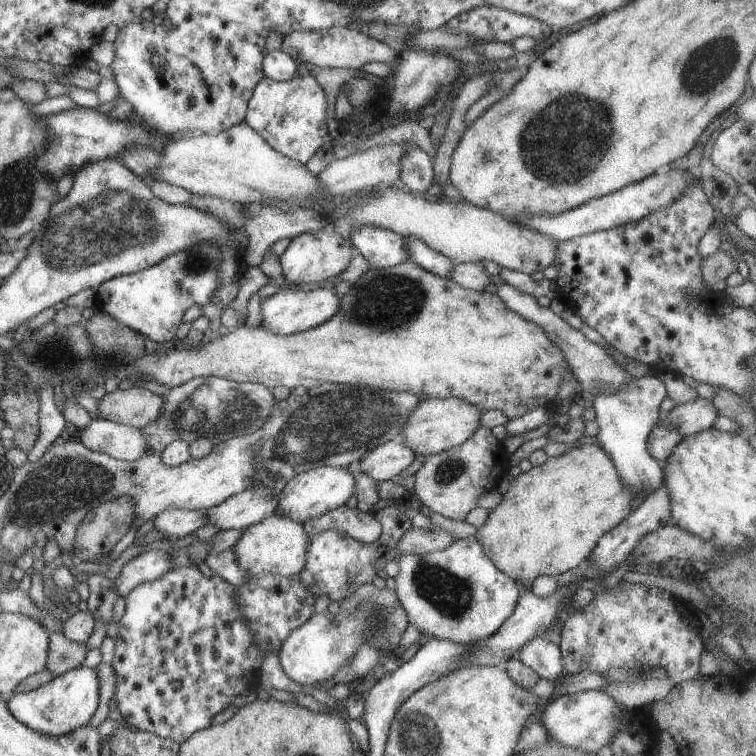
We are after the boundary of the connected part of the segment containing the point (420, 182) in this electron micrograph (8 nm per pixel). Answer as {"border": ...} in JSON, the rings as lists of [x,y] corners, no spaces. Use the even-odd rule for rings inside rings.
{"border":[[[409,146],[405,148],[405,154],[399,158],[399,184],[413,194],[420,196],[431,186],[433,180],[432,158],[419,147]]]}

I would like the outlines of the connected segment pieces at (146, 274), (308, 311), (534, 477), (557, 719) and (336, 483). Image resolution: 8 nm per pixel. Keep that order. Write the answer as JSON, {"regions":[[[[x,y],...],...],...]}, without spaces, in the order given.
{"regions":[[[[195,242],[187,250],[177,250],[145,270],[117,275],[95,288],[97,310],[109,314],[115,322],[135,330],[157,343],[169,343],[181,324],[183,312],[192,304],[207,304],[219,288],[217,266],[223,252],[211,242]]],[[[315,288],[306,292],[278,290],[273,295],[260,300],[258,313],[261,316],[261,321],[259,326],[263,326],[265,330],[271,330],[273,334],[285,336],[325,322],[329,316],[333,316],[337,312],[337,306],[339,306],[339,298],[335,296],[333,289]]],[[[584,440],[579,444],[574,444],[570,446],[563,454],[554,457],[547,457],[547,460],[540,464],[539,466],[534,466],[529,468],[527,472],[522,472],[519,476],[510,479],[509,486],[502,498],[495,506],[488,511],[487,517],[484,523],[475,530],[475,540],[481,544],[483,552],[487,555],[487,558],[493,562],[493,566],[500,570],[505,576],[509,576],[511,580],[517,580],[521,582],[524,586],[531,584],[534,578],[540,576],[552,576],[558,577],[559,574],[567,570],[576,570],[577,566],[581,561],[587,559],[589,552],[593,550],[593,546],[597,544],[598,538],[601,538],[610,528],[613,528],[616,524],[619,524],[629,513],[629,508],[631,508],[631,499],[634,497],[633,492],[623,486],[623,482],[619,480],[617,476],[617,471],[613,466],[613,462],[609,458],[609,455],[597,444],[594,440]]],[[[587,689],[573,694],[558,695],[541,710],[539,724],[545,728],[549,736],[548,742],[555,745],[567,746],[583,750],[585,754],[595,754],[599,748],[609,744],[609,738],[617,734],[623,716],[617,718],[621,708],[617,706],[613,697],[597,689]]],[[[355,465],[352,467],[318,466],[295,474],[293,478],[286,480],[284,488],[278,493],[279,502],[274,512],[297,524],[303,524],[309,518],[317,518],[327,510],[344,505],[354,492],[355,478],[351,474],[353,467]]]]}

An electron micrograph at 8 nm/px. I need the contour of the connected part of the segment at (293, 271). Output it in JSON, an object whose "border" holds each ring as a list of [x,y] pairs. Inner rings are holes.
{"border":[[[319,229],[307,231],[290,238],[289,245],[280,255],[281,274],[291,284],[321,282],[338,276],[347,268],[347,264],[355,254],[353,246],[346,238],[341,238],[331,230]]]}

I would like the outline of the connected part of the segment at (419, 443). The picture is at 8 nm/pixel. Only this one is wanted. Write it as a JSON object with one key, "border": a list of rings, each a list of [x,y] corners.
{"border":[[[426,398],[419,401],[409,412],[409,418],[405,420],[397,439],[413,450],[417,456],[434,455],[465,442],[465,439],[479,427],[481,413],[479,408],[461,398]]]}

